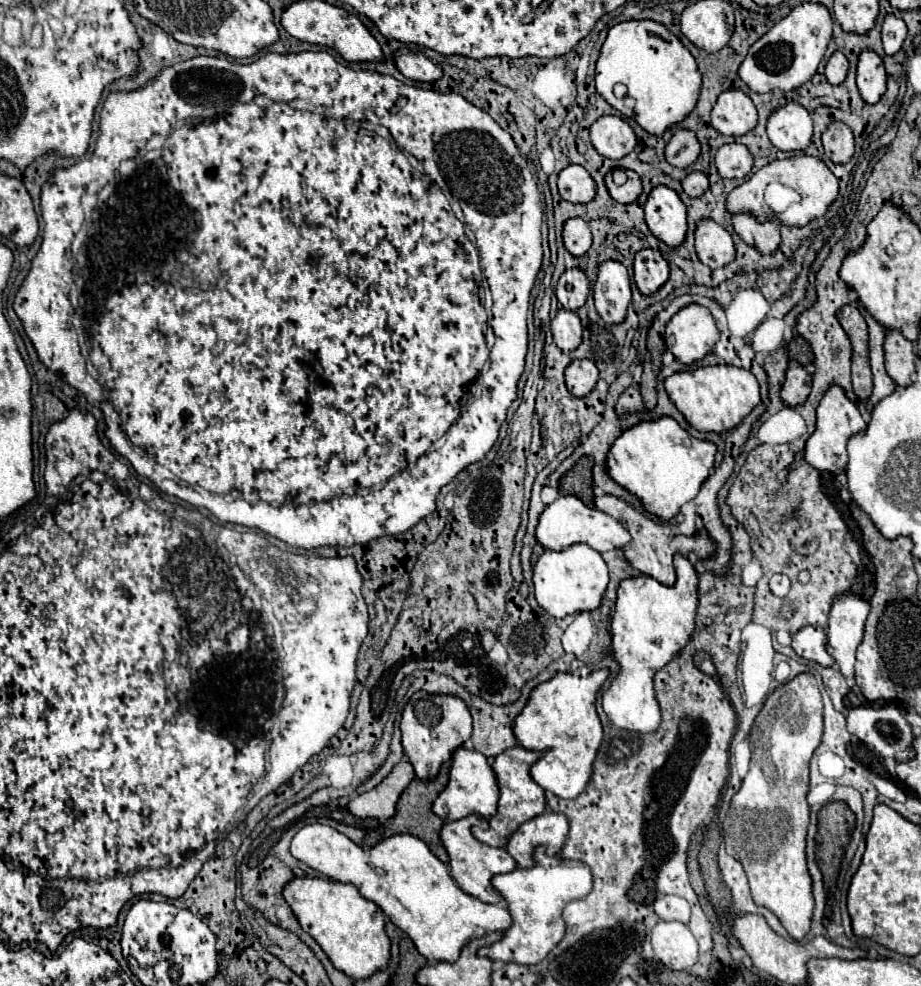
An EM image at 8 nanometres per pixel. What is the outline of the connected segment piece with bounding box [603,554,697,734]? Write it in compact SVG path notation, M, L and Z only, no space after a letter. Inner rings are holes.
M675 554L675 572L677 582L673 586L659 584L651 576L633 576L625 578L617 590L617 604L611 620L611 648L607 648L607 654L619 664L619 672L611 680L609 688L603 690L603 710L609 716L609 720L623 730L645 734L653 732L659 726L661 714L653 692L653 674L679 654L679 650L687 644L689 634L695 626L693 618L697 610L697 572L683 554Z

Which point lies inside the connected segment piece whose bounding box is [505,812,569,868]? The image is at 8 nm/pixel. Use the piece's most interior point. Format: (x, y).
(549, 829)

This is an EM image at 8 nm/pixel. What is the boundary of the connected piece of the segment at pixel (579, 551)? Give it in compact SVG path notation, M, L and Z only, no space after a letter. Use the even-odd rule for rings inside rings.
M575 544L567 550L545 550L533 566L533 586L539 606L555 616L563 618L567 614L577 614L585 610L595 610L607 588L609 574L607 566L597 550L587 544Z

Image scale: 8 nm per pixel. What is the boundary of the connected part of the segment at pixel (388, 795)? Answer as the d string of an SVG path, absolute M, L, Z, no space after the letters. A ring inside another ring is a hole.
M405 760L393 766L391 774L375 786L375 790L367 790L363 794L357 794L349 800L349 810L357 818L391 818L395 814L395 804L401 792L407 788L407 784L415 778L413 766Z

